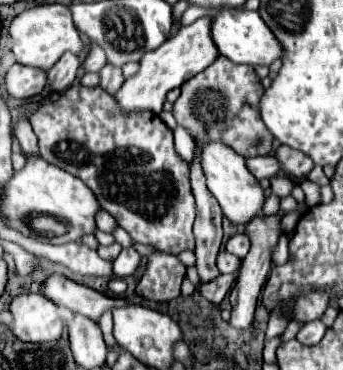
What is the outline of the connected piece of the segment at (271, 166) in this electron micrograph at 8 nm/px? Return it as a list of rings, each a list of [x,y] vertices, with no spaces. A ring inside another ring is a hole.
[[[267,155],[267,157],[251,157],[247,159],[247,169],[261,181],[265,177],[275,177],[277,171],[279,171],[279,163],[277,159],[273,159],[273,155]]]

